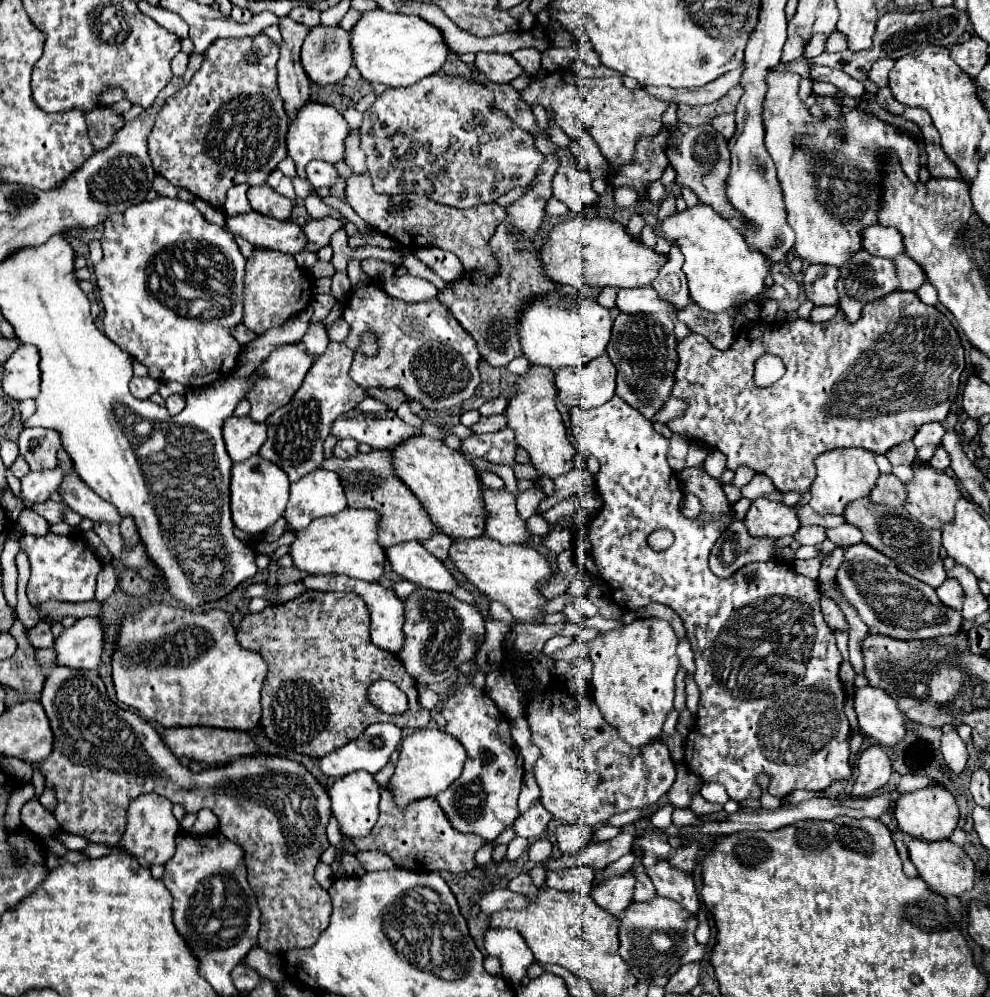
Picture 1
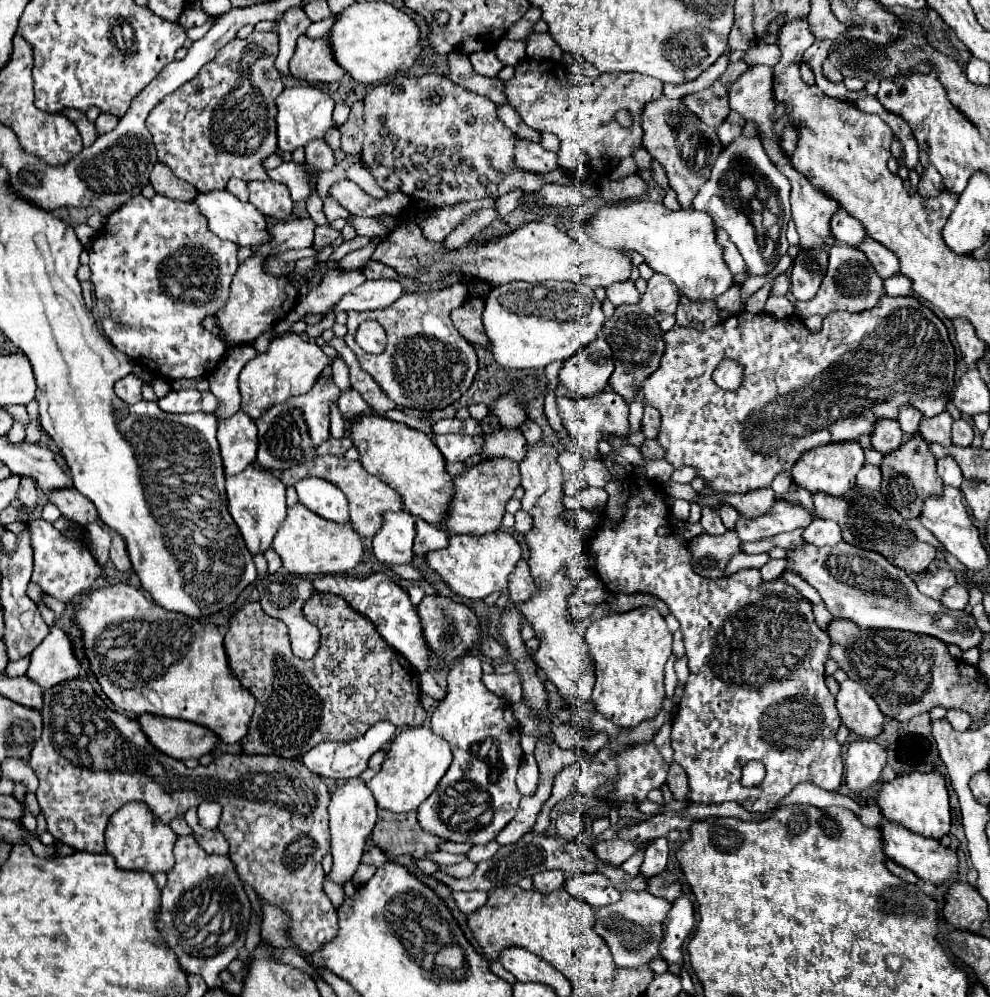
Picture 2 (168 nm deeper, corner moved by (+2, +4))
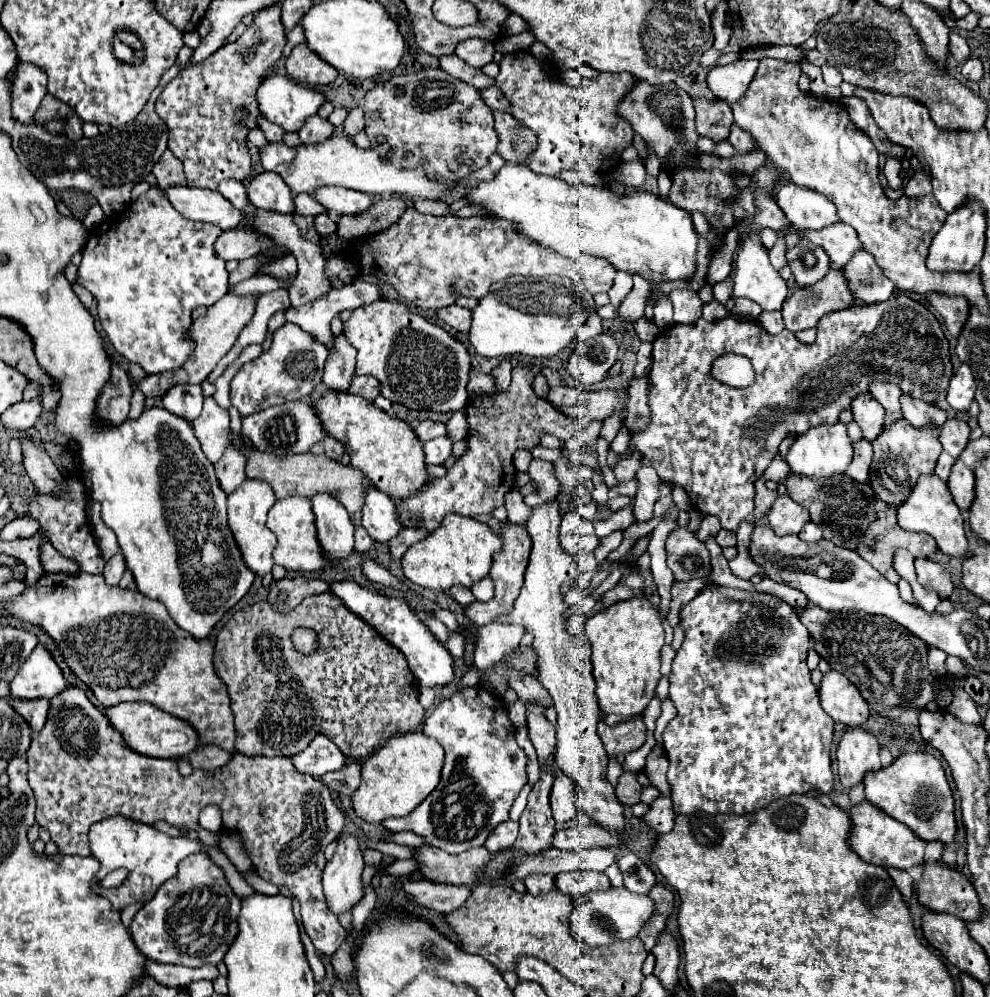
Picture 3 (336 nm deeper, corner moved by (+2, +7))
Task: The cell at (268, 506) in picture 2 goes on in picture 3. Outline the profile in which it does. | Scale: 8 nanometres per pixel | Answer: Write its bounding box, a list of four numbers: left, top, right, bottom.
[228,479,276,577]

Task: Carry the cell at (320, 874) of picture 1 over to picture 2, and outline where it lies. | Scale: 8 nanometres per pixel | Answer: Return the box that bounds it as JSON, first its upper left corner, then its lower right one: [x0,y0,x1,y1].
[324,878,344,908]

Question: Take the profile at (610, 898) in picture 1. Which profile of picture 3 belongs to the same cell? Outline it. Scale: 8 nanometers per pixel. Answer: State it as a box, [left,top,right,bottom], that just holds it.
[554,871,608,899]

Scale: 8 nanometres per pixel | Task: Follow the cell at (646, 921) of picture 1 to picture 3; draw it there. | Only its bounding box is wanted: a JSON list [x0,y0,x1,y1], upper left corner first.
[570,887,654,947]

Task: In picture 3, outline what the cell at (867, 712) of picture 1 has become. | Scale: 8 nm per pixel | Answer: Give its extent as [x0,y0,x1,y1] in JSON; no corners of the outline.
[818,671,870,727]

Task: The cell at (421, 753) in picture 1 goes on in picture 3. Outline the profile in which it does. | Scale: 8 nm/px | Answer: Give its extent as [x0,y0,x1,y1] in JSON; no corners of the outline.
[350,731,444,823]

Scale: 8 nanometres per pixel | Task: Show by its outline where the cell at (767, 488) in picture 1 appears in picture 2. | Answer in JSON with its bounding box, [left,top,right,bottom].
[770,472,792,495]

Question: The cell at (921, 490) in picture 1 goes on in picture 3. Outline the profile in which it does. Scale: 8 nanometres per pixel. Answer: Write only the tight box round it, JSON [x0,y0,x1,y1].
[870,419,942,505]

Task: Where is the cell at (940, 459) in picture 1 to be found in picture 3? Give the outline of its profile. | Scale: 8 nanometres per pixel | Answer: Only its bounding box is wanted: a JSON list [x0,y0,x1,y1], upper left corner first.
[934,451,954,481]

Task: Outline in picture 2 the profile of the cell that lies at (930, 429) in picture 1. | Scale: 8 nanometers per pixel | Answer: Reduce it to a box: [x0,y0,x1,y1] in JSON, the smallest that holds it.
[900,408,922,438]

